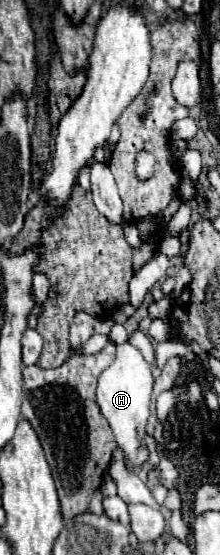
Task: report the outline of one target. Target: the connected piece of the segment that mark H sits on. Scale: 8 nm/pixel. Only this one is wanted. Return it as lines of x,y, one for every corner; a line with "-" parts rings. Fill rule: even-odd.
129,343
115,345
117,357
115,361
101,373
99,385
97,385
97,403
101,407
101,413
109,421
117,447
123,451
127,471
137,473
143,463
149,459
149,449
143,445
145,427
149,419
149,403
151,403
151,389
153,389
153,375
151,365
143,359
139,349
135,349

